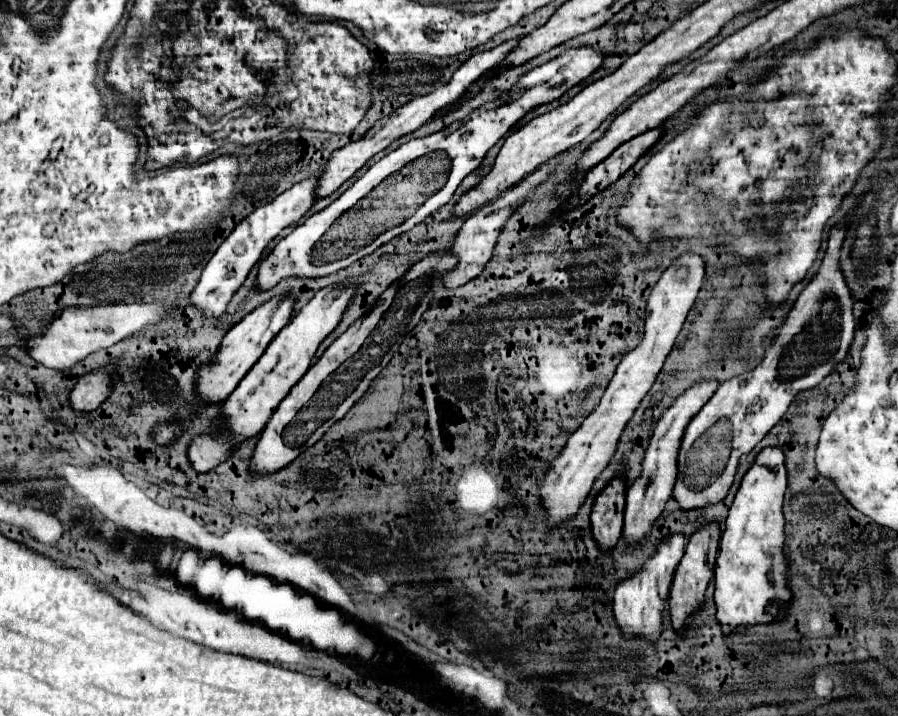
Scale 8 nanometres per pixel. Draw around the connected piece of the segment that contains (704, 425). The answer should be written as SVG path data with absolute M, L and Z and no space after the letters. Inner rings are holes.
M837 226L831 230L829 248L827 248L827 254L823 258L823 264L821 264L817 276L805 286L805 290L793 304L793 310L789 312L785 324L779 328L779 336L769 336L765 340L765 360L755 370L719 384L719 388L711 396L711 400L689 422L689 426L683 434L683 440L681 440L679 456L677 456L679 476L677 476L677 482L673 488L673 498L677 500L681 510L697 510L697 508L705 508L709 504L721 502L733 484L733 476L737 472L739 458L743 454L749 454L763 440L763 436L781 420L781 416L787 412L787 408L797 392L819 384L831 372L831 368L847 356L849 344L853 340L855 322L853 322L853 298L851 298L845 278L839 270L839 250L841 250L841 244L845 238L845 230L847 230L845 226ZM721 418L727 418L733 424L729 460L727 460L723 472L715 474L715 478L711 478L711 482L709 480L707 480L707 484L697 482L697 490L691 490L683 482L685 456L687 456L689 448L693 446L693 442Z

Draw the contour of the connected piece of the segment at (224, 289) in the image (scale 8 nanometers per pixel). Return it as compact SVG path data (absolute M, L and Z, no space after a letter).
M317 174L309 176L307 180L303 180L301 184L295 184L293 188L289 188L289 192L279 194L273 202L259 206L255 212L251 212L245 220L241 220L241 224L229 234L229 238L219 246L219 250L213 254L213 258L209 260L209 264L203 270L203 276L195 288L195 292L191 294L191 302L207 316L211 318L219 318L231 296L237 292L237 288L243 284L243 280L247 278L249 270L255 266L255 262L261 258L261 252L265 250L265 246L287 226L291 226L293 222L297 222L311 206L313 206L313 192L315 192L315 184L317 184Z

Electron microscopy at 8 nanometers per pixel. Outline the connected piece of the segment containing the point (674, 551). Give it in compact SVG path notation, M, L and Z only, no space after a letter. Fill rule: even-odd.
M675 534L669 540L665 540L659 548L657 554L647 560L647 564L633 576L625 578L617 590L615 590L615 602L613 602L613 614L617 620L617 626L625 638L629 636L639 636L649 642L657 642L657 638L663 632L663 612L667 610L667 598L669 598L669 588L671 580L675 574L675 568L679 560L683 558L685 552L685 538Z

